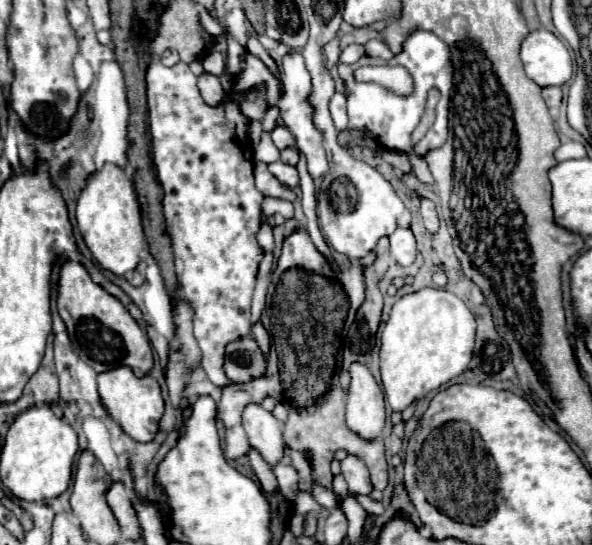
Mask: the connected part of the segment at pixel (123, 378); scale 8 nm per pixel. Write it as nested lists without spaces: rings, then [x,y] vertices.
[[[116,367],[112,371],[98,375],[98,393],[108,409],[110,417],[134,439],[134,441],[152,441],[158,433],[158,423],[164,415],[164,399],[160,385],[154,377],[146,375],[138,379],[130,367]]]

